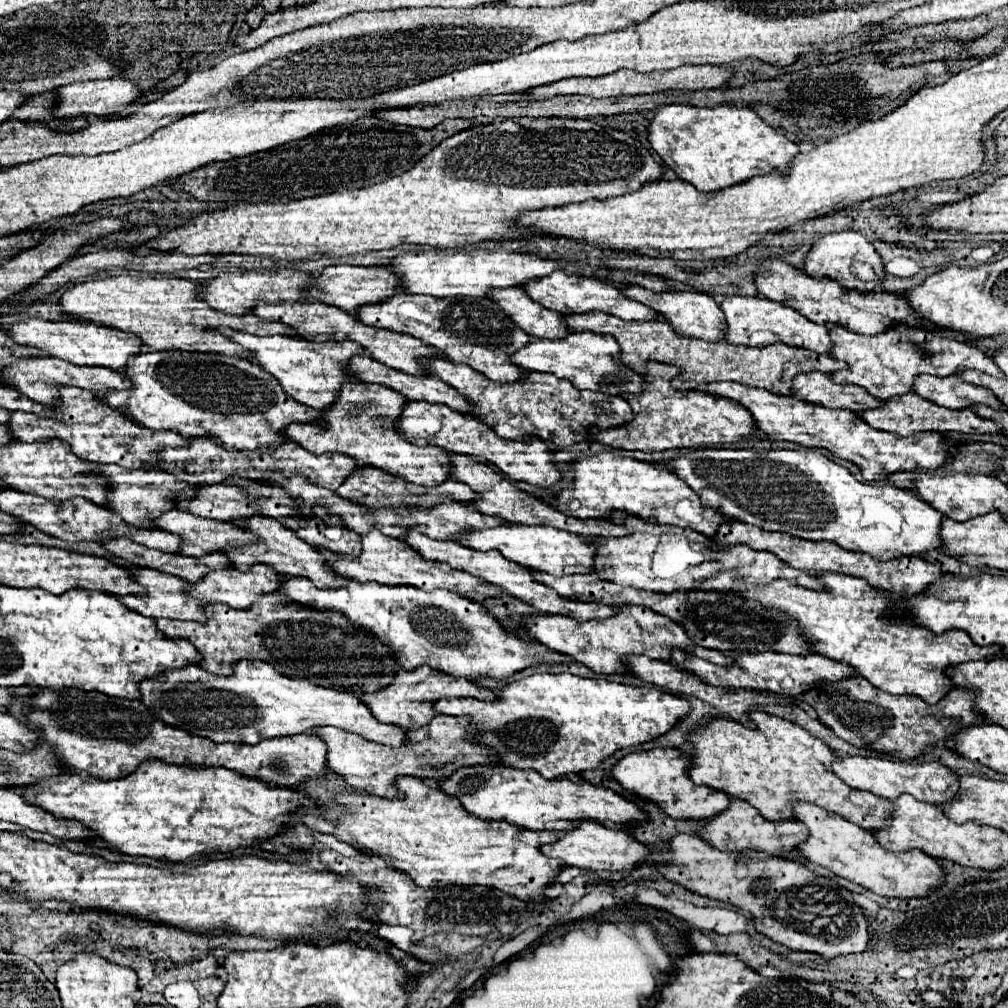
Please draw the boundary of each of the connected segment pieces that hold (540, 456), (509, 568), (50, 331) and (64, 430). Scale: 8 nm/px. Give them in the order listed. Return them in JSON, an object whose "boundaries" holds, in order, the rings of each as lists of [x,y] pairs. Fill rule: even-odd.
{"boundaries":[[[[408,402],[408,406],[404,408],[402,416],[396,422],[396,428],[400,436],[412,444],[440,446],[448,452],[484,458],[490,464],[498,466],[498,470],[510,476],[512,480],[522,480],[540,488],[550,488],[554,482],[562,480],[562,474],[554,464],[556,460],[552,456],[550,444],[546,444],[544,440],[530,438],[526,442],[514,442],[514,440],[500,438],[490,426],[486,426],[478,418],[456,414],[454,410],[448,410],[448,406],[430,404],[430,402]]],[[[406,530],[406,536],[402,538],[406,544],[410,544],[414,550],[418,550],[424,558],[428,560],[436,560],[436,562],[444,562],[448,564],[450,568],[454,570],[462,570],[462,572],[468,572],[472,576],[478,576],[478,578],[484,578],[486,582],[506,590],[510,596],[514,598],[520,598],[524,602],[528,602],[530,606],[546,612],[546,614],[560,614],[560,616],[570,616],[570,618],[576,618],[578,622],[584,622],[584,620],[594,620],[594,618],[608,618],[612,614],[616,614],[616,610],[612,606],[606,606],[606,604],[596,604],[596,602],[578,602],[578,600],[570,600],[570,598],[562,598],[556,590],[536,582],[536,578],[530,574],[528,568],[516,564],[516,562],[510,562],[506,560],[502,554],[496,554],[496,552],[478,552],[478,550],[472,550],[472,548],[466,548],[462,544],[456,544],[456,542],[440,542],[440,540],[432,540],[424,534],[416,534],[416,530]]],[[[30,318],[28,322],[14,324],[8,330],[8,336],[18,344],[40,348],[46,356],[56,356],[80,366],[104,366],[116,372],[122,372],[128,364],[130,356],[142,354],[142,340],[132,332],[122,332],[118,328],[108,328],[92,322],[78,320],[62,320],[62,322],[46,322],[40,318]]],[[[60,388],[62,404],[54,408],[54,418],[40,418],[28,412],[12,412],[10,432],[20,442],[50,442],[54,438],[64,440],[70,444],[72,452],[86,462],[96,464],[118,464],[118,466],[144,466],[156,464],[158,452],[164,448],[178,448],[188,446],[190,442],[180,436],[176,430],[148,430],[138,422],[130,420],[126,414],[112,410],[108,404],[100,400],[96,392],[82,390],[82,388]]]]}

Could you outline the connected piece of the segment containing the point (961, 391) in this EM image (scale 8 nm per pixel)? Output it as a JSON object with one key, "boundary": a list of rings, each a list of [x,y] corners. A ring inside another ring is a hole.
{"boundary":[[[922,374],[920,378],[916,378],[914,392],[926,400],[930,400],[938,406],[950,408],[950,410],[972,408],[974,404],[986,404],[990,408],[1004,410],[1004,404],[994,396],[992,390],[968,384],[960,376],[936,378],[936,376]]]}

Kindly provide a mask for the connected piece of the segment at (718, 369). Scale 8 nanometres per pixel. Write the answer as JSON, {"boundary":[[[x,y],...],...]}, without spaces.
{"boundary":[[[572,314],[568,318],[568,328],[572,332],[584,332],[592,330],[598,334],[612,334],[620,344],[620,362],[624,366],[630,366],[638,374],[646,374],[648,362],[664,362],[682,366],[680,378],[674,378],[674,386],[682,388],[682,382],[696,382],[696,384],[710,384],[710,382],[740,382],[748,386],[766,388],[774,394],[790,396],[792,394],[792,380],[794,376],[802,372],[836,372],[844,368],[844,362],[836,360],[834,356],[822,356],[804,348],[794,346],[764,346],[764,348],[750,348],[750,346],[736,346],[728,342],[706,342],[698,338],[686,338],[678,336],[670,322],[654,320],[654,322],[624,322],[622,318],[612,318],[610,314]]]}

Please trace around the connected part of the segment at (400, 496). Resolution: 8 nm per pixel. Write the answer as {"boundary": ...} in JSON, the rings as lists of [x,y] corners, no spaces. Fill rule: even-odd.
{"boundary":[[[380,468],[356,470],[338,488],[338,494],[342,498],[346,498],[346,500],[356,500],[356,502],[372,506],[372,508],[382,508],[382,506],[392,506],[392,508],[402,508],[402,506],[408,506],[408,508],[434,508],[434,506],[442,504],[446,498],[450,498],[452,502],[472,502],[472,500],[478,498],[478,494],[464,482],[448,480],[448,482],[428,490],[426,486],[412,486],[410,482],[406,482],[402,478],[396,478],[396,476],[388,474],[388,472],[382,472]]]}

